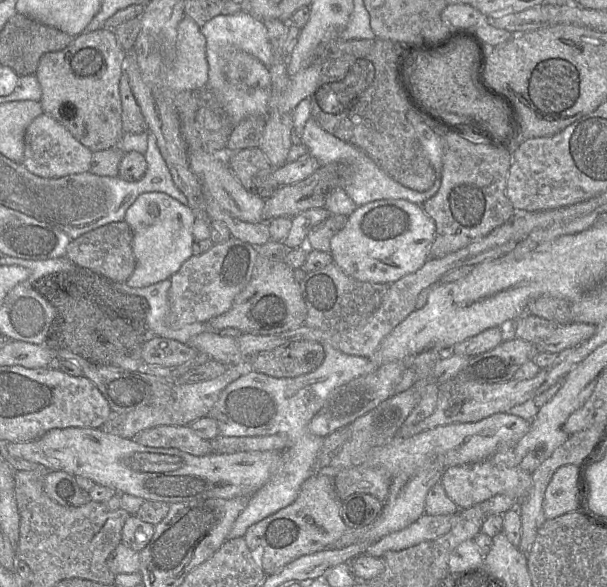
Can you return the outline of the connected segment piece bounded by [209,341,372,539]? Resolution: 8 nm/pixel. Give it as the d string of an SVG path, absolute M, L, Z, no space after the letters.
M326 341L322 342L322 346L325 358L315 371L295 378L274 378L250 371L221 392L209 413L209 416L217 421L220 436L282 434L288 439L288 447L282 452L282 470L250 497L248 505L236 519L227 539L244 537L251 525L295 501L302 484L316 472L316 459L323 444L323 437L310 433L310 420L321 409L333 389L372 371L371 358L345 354Z

